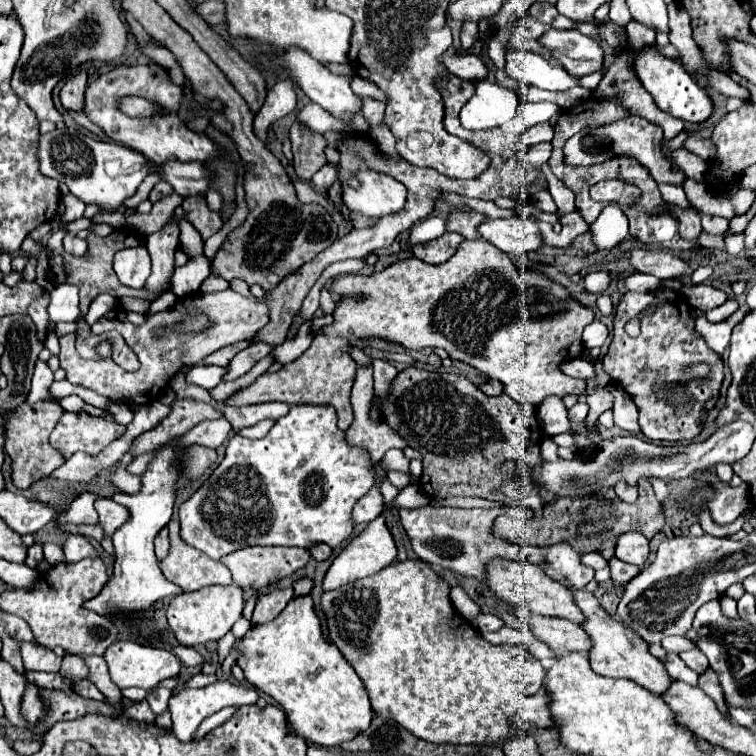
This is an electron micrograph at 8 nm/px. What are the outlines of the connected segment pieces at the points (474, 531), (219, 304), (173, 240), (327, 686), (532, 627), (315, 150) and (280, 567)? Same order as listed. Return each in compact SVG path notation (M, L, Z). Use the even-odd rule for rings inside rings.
M421 507L421 509L401 509L399 517L403 523L403 529L411 539L413 551L419 555L419 559L431 563L433 567L443 567L449 571L457 571L457 573L481 579L485 575L485 563L493 555L501 555L505 559L515 559L515 561L531 559L529 555L521 557L523 549L519 545L493 535L493 523L503 513L505 509L501 507L493 507L493 509Z
M225 289L225 291L219 291L219 293L195 293L184 299L178 300L171 309L158 312L147 318L146 322L136 327L129 323L125 311L109 311L107 317L103 317L103 329L99 329L99 323L97 323L97 333L103 333L107 329L117 329L127 345L135 351L135 355L139 357L139 363L141 367L133 373L121 369L117 363L113 361L87 361L87 359L81 359L75 351L75 339L77 339L77 333L67 333L67 335L61 335L59 337L59 343L61 343L61 367L67 371L67 379L75 385L81 385L81 387L87 387L91 391L95 391L97 395L103 395L111 401L137 401L137 399L149 399L151 395L151 401L159 399L163 389L169 385L171 377L181 369L181 365L197 365L203 361L203 357L207 357L209 353L225 347L225 345L233 345L237 341L245 341L245 339L251 339L255 331L259 331L267 321L269 321L269 309L263 301L255 301L253 297L247 299L247 297L241 297L239 293L231 291L231 289ZM203 311L211 317L213 325L211 329L203 331L203 333L187 333L183 335L178 331L178 324L183 321L185 313L194 313ZM163 329L163 339L153 339L153 331Z
M169 219L159 231L147 237L147 249L153 261L151 275L145 287L153 293L163 293L169 289L169 279L173 275L173 255L179 249L179 227Z
M309 595L293 597L287 607L269 623L251 627L251 631L243 637L241 657L237 665L243 669L245 677L263 693L273 697L287 715L287 733L305 739L309 745L319 747L337 747L345 741L351 741L361 731L365 731L373 721L373 709L369 705L369 695L353 673L351 665L339 653L333 643L327 643L321 635L319 617L313 611L313 601Z
M517 609L517 619L523 621L529 631L543 643L547 643L555 653L567 653L567 651L587 651L587 635L583 629L561 617L545 617L545 615L535 615L531 611L519 611Z
M295 121L291 125L291 143L293 143L293 169L297 177L309 181L311 175L327 163L323 153L325 139L321 135L305 131L301 123Z
M245 547L223 557L221 563L231 571L233 583L239 589L243 589L247 595L249 591L261 595L265 591L273 591L283 579L301 571L309 561L309 557L311 557L309 551L301 547Z

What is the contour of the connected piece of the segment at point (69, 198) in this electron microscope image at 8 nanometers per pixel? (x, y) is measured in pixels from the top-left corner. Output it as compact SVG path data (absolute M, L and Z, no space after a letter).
M71 193L63 195L63 203L65 203L65 213L63 213L63 223L67 221L73 221L73 219L79 219L85 211L85 205Z

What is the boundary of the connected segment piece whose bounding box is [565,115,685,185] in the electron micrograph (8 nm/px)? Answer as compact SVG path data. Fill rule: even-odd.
M629 115L625 119L617 119L615 123L605 123L599 127L585 127L583 135L573 135L565 145L565 161L571 165L595 165L617 155L627 155L627 157L637 159L641 165L645 165L657 183L663 181L663 183L683 185L685 175L683 173L673 175L671 163L659 153L661 139L663 139L663 129L659 125L647 121L645 117Z

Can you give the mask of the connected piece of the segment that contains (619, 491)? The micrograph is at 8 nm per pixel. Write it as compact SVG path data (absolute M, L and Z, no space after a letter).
M619 481L619 483L617 483L617 485L615 485L614 490L615 490L618 498L623 501L630 500L630 497L634 497L634 494L635 494L635 500L638 497L637 490L629 488L629 486L627 486L627 484L624 481Z

